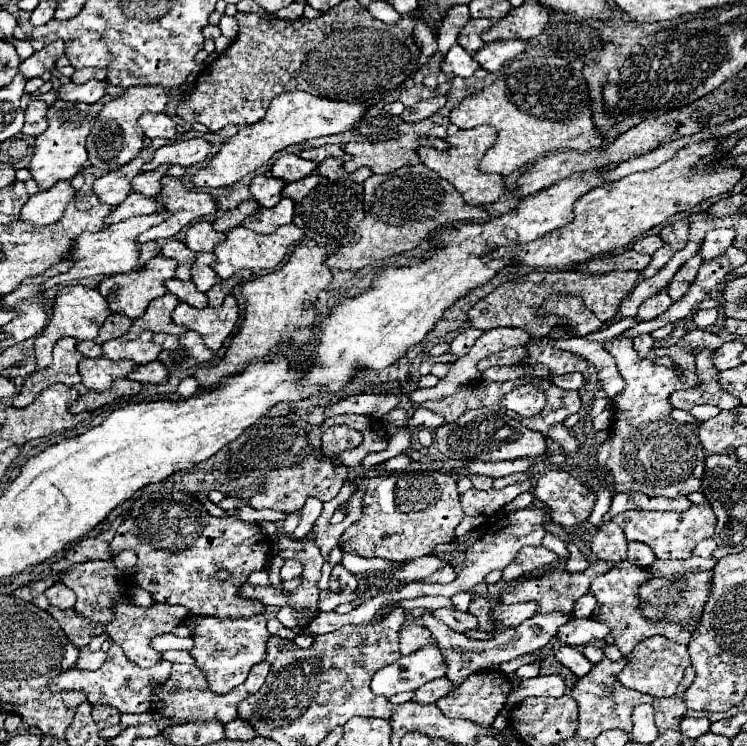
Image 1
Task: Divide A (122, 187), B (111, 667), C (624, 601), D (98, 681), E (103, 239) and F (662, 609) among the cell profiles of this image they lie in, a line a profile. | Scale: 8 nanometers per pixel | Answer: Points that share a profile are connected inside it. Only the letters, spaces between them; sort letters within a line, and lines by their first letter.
A
B D
C
E
F

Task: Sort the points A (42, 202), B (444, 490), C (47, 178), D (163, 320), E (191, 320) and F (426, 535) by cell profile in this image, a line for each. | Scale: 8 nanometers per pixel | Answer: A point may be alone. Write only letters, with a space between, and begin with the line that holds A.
A
B F
C
D
E

